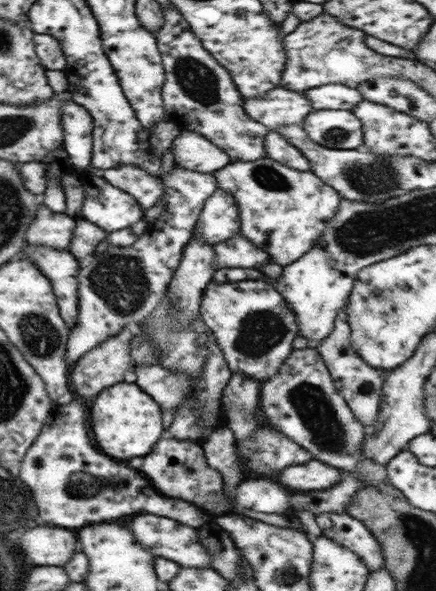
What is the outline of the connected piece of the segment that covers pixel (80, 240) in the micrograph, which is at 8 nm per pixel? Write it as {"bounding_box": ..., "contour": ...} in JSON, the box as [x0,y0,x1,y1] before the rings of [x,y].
{"bounding_box":[68,218,108,264],"contour":[[[79,218],[76,221],[76,228],[68,251],[81,264],[84,264],[93,255],[93,251],[99,242],[107,236],[108,233],[96,226],[96,224]]]}

